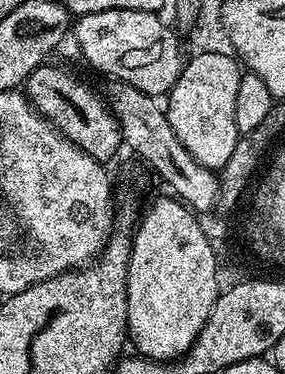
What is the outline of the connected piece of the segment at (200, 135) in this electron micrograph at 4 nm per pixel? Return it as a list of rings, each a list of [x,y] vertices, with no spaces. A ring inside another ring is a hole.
[[[197,51],[192,56],[191,60],[189,57],[183,63],[180,78],[176,78],[176,82],[170,88],[170,104],[165,105],[166,117],[172,130],[176,130],[176,138],[180,140],[184,150],[188,150],[188,154],[192,154],[192,158],[200,162],[200,166],[221,170],[228,162],[228,157],[232,155],[232,150],[236,150],[236,142],[240,138],[236,130],[236,89],[240,87],[243,69],[234,56],[204,54]]]

